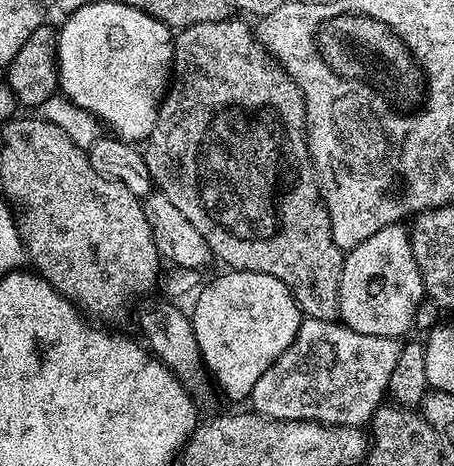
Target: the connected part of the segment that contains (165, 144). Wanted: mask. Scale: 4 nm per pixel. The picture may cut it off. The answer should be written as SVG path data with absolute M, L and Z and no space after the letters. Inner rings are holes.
M220 17L216 21L194 23L190 27L183 27L174 37L174 65L172 68L172 86L167 90L166 98L158 108L158 120L154 130L149 134L150 145L144 149L146 164L150 170L150 179L155 183L157 190L162 191L192 221L192 225L200 232L200 237L210 246L211 252L226 262L227 268L235 271L259 271L268 273L284 285L288 285L294 293L294 299L303 316L312 319L339 318L338 298L340 297L340 277L342 276L342 260L344 252L339 249L337 241L332 237L330 218L326 207L322 204L318 182L310 166L310 149L308 133L304 126L307 124L304 104L298 87L293 78L278 66L277 62L267 55L266 50L258 44L252 34L252 27L242 19L226 19Z

